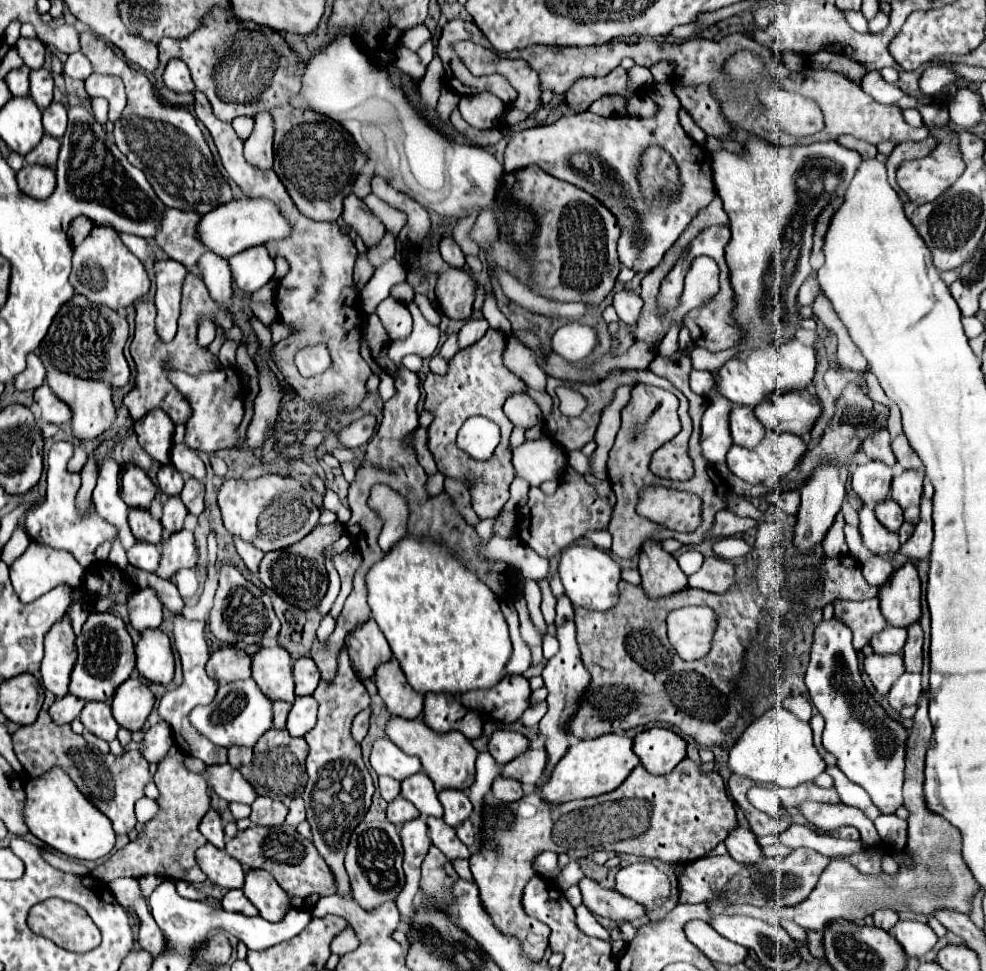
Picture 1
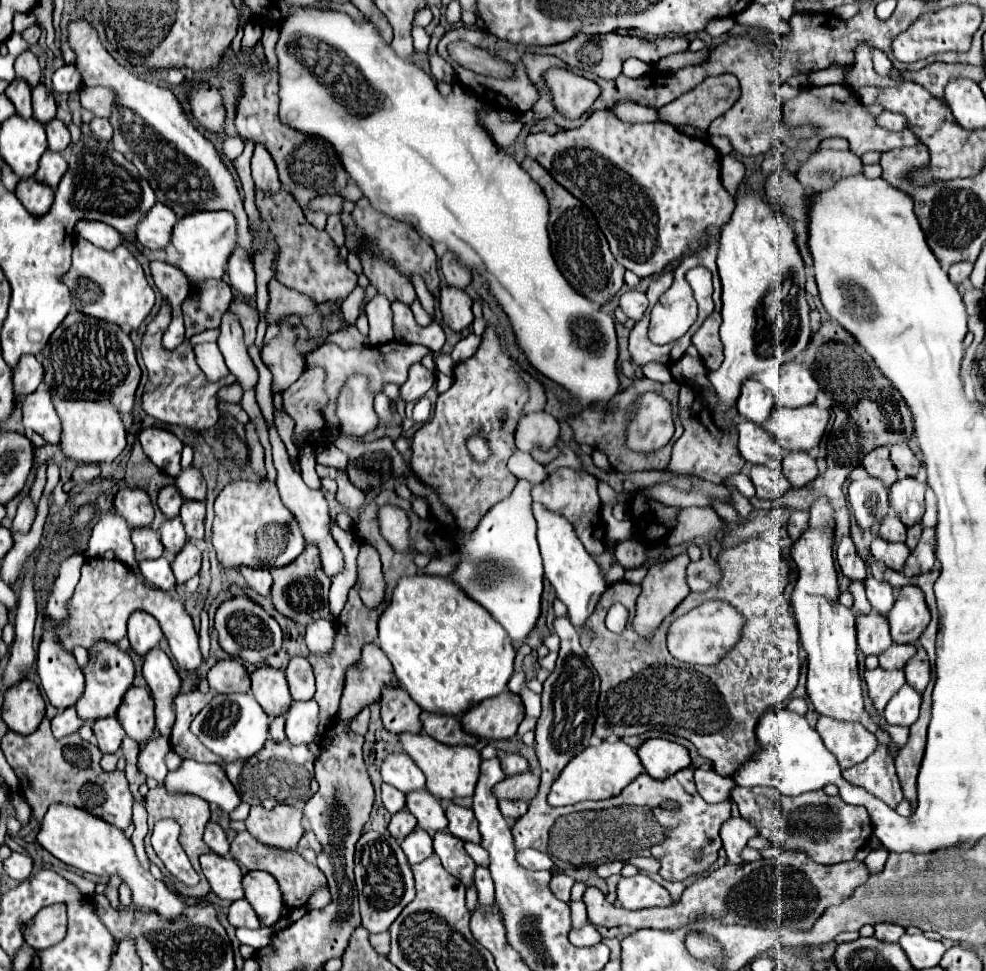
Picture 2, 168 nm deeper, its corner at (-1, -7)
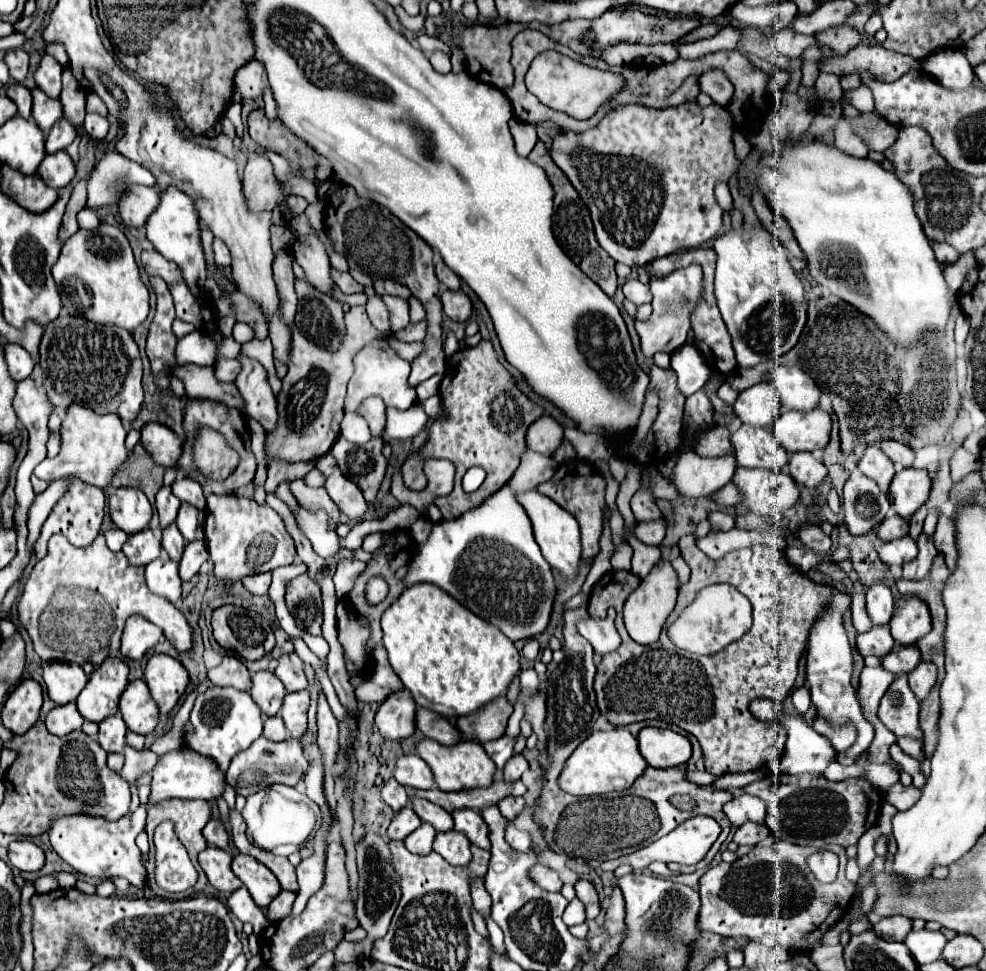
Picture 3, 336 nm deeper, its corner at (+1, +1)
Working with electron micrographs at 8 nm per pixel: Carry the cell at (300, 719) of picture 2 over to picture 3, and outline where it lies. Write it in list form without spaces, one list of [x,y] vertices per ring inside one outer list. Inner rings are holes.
[[[309,690],[287,694],[281,706],[281,718],[291,734],[291,738],[301,738],[307,730],[307,708],[309,708]]]

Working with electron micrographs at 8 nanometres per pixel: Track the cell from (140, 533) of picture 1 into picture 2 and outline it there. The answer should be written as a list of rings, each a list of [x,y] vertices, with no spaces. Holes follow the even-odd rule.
[[[145,526],[145,528],[133,528],[133,544],[135,544],[135,552],[137,552],[137,562],[145,560],[145,558],[159,558],[163,554],[163,544],[159,540],[159,534]]]

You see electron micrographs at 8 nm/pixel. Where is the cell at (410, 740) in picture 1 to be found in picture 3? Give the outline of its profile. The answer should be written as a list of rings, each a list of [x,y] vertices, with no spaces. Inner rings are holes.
[[[423,738],[417,744],[417,754],[431,766],[433,774],[435,774],[435,782],[437,788],[445,790],[445,792],[455,792],[455,790],[469,790],[469,788],[485,788],[493,782],[495,778],[495,768],[491,768],[491,758],[487,756],[487,752],[483,750],[483,746],[479,742],[467,742],[461,740],[455,746],[443,746],[435,740],[427,740]]]

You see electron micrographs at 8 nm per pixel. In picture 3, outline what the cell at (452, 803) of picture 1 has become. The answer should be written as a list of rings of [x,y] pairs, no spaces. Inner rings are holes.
[[[459,810],[459,812],[453,812],[453,820],[455,820],[455,830],[465,834],[471,844],[479,846],[481,850],[489,850],[491,848],[489,828],[487,828],[485,820],[481,818],[481,812]]]

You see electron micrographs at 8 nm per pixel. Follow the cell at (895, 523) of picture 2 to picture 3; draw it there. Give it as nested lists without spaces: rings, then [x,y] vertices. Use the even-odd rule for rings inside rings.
[[[891,514],[879,526],[877,538],[881,542],[889,542],[889,540],[895,540],[895,538],[901,538],[901,536],[907,536],[907,534],[909,534],[909,522],[905,518],[897,516],[897,514]]]

